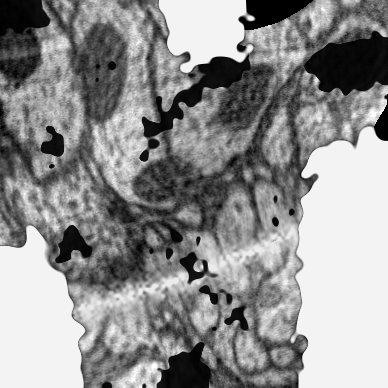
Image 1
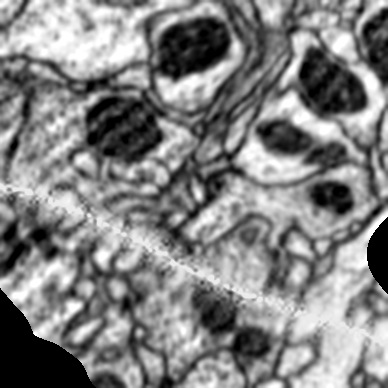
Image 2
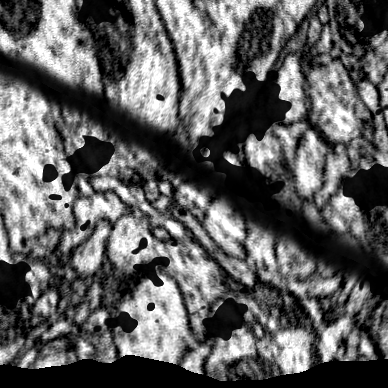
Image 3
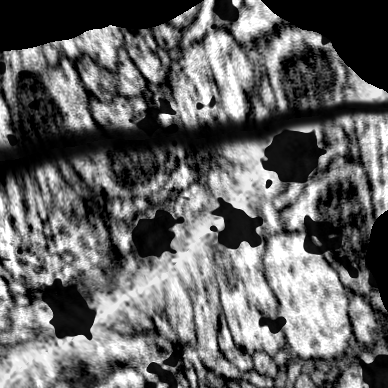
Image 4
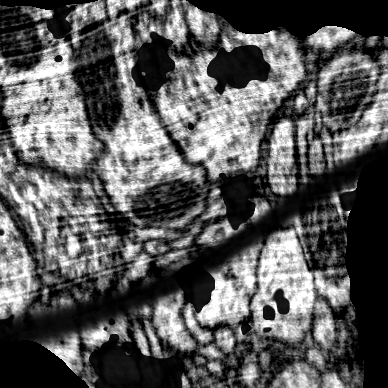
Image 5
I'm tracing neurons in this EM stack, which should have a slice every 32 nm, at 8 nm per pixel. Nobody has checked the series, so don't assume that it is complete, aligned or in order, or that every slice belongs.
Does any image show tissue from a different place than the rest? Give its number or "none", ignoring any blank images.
2

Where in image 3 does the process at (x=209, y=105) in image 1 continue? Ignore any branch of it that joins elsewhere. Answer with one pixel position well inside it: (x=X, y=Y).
(x=233, y=32)

